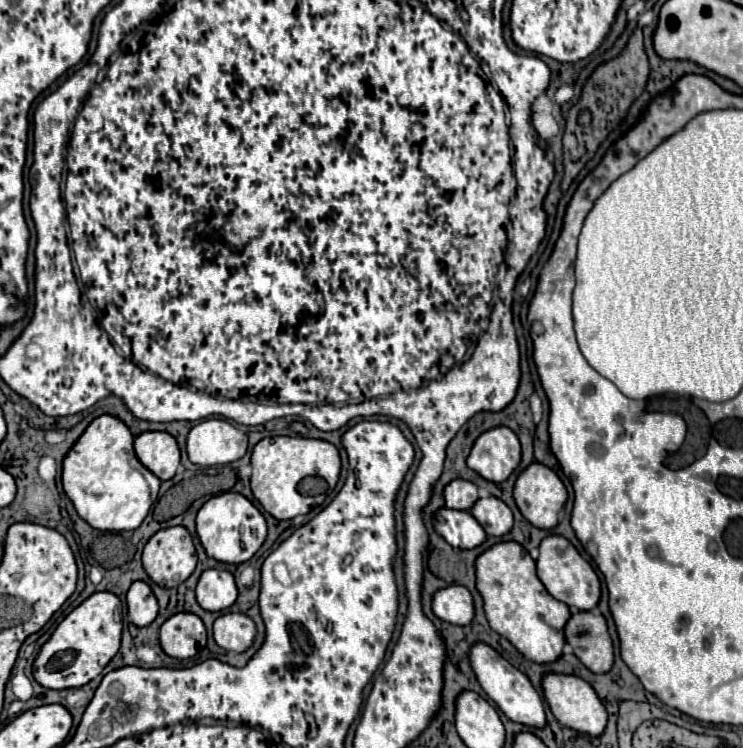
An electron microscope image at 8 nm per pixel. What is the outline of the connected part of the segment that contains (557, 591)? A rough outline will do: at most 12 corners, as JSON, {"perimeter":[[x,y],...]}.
{"perimeter":[[563,536],[539,546],[537,574],[547,592],[593,610],[601,582]]}

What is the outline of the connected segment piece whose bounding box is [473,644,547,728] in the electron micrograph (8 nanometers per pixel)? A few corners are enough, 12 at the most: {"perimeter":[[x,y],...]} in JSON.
{"perimeter":[[473,646],[485,694],[519,724],[545,728],[529,678],[491,646]]}

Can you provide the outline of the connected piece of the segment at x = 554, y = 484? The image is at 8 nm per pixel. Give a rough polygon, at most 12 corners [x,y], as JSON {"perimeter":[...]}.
{"perimeter":[[533,462],[513,498],[535,528],[553,530],[567,490],[551,468]]}

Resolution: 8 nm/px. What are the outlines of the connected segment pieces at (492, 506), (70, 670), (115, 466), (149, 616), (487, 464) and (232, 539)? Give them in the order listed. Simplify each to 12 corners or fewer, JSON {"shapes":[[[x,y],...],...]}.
{"shapes":[[[495,496],[471,514],[489,536],[513,528],[513,512]],[[95,592],[33,664],[49,690],[81,688],[119,652],[121,600]],[[89,424],[63,462],[65,494],[101,532],[137,530],[161,480],[129,428]],[[145,582],[127,592],[127,618],[139,628],[157,618],[157,598]],[[505,426],[483,432],[467,466],[495,484],[521,462],[519,438]],[[223,492],[203,504],[197,534],[207,556],[241,564],[267,538],[263,514]]]}

